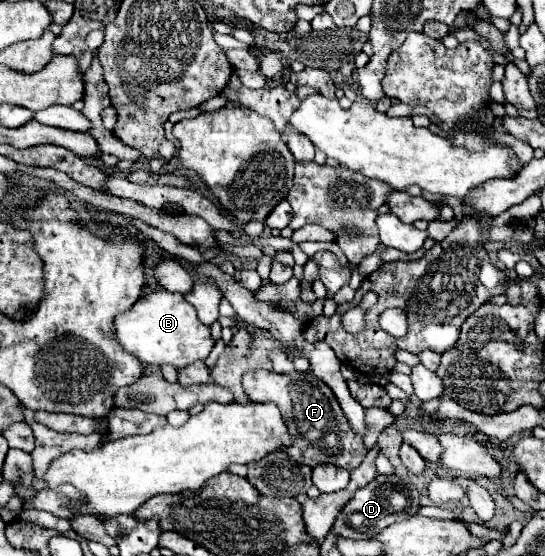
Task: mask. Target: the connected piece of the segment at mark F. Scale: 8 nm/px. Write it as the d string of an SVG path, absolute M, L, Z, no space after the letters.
M258 370L246 372L242 376L242 386L252 402L272 402L280 408L292 440L290 446L284 446L284 452L292 456L292 460L310 468L316 468L318 464L334 464L348 472L360 466L368 450L362 444L362 438L350 430L336 396L322 380L316 380L316 376L312 376L310 372L276 374Z

